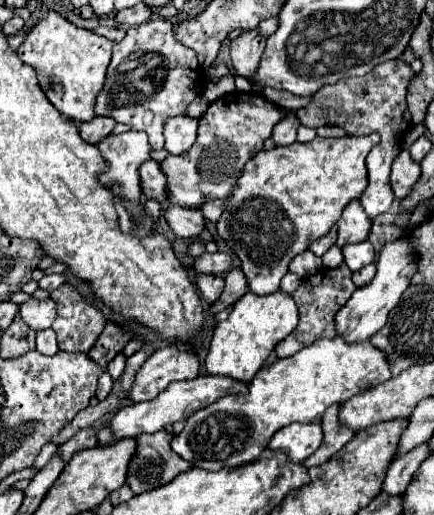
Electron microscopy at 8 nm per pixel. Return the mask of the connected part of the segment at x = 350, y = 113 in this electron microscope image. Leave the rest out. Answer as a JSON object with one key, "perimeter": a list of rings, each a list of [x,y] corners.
{"perimeter":[[[390,60],[388,64],[376,66],[368,76],[360,80],[340,80],[340,84],[330,84],[328,88],[322,88],[320,92],[316,92],[316,96],[312,96],[308,106],[296,112],[300,122],[308,128],[340,126],[346,130],[346,134],[350,134],[350,122],[352,122],[354,136],[362,136],[370,132],[380,134],[380,142],[370,150],[366,158],[368,186],[360,196],[360,202],[370,218],[376,218],[378,214],[386,212],[394,202],[394,192],[390,188],[390,166],[396,154],[402,150],[400,146],[402,132],[406,132],[410,126],[406,88],[412,78],[414,78],[414,70],[404,60]]]}

